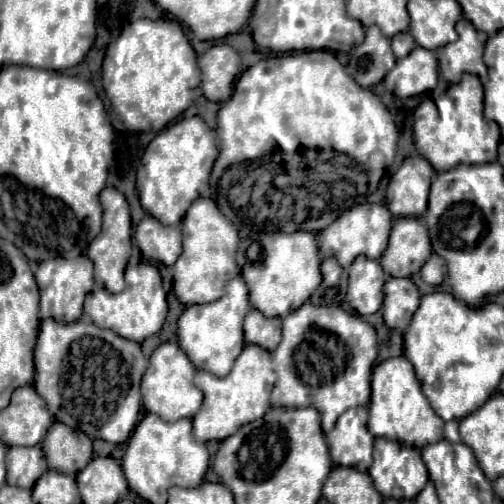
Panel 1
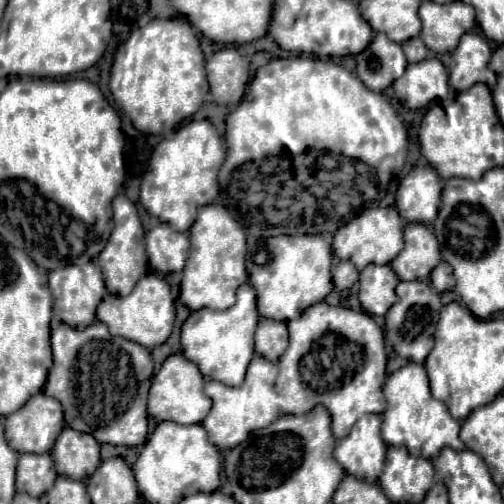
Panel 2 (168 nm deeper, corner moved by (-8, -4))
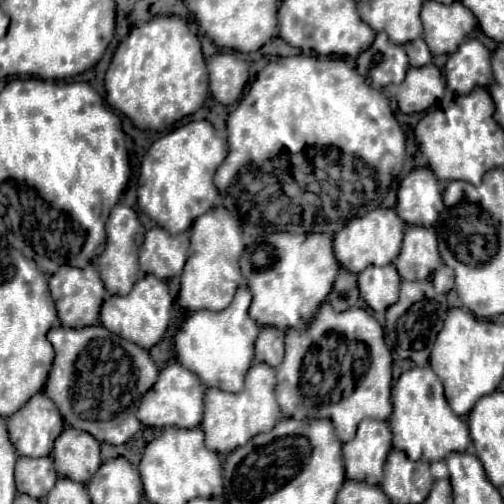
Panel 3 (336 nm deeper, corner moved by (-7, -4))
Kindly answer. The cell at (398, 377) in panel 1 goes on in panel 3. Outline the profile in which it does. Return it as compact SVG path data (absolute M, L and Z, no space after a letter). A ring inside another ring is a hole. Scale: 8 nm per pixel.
M413 367L401 373L391 389L391 403L393 413L389 417L389 425L393 433L393 447L405 451L413 461L443 461L453 451L467 451L467 423L447 405L443 385L431 367Z

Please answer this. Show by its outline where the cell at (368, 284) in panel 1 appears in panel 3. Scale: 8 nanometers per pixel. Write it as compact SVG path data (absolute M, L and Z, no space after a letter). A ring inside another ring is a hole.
M393 265L367 267L359 273L359 289L363 301L377 313L383 313L397 301L401 277Z

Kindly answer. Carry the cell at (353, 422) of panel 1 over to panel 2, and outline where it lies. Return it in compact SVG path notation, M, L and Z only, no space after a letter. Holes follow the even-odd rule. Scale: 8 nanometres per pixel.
M364 415L354 423L350 435L338 441L334 457L348 475L360 477L368 483L378 481L388 449L388 445L382 441L380 427L380 415Z

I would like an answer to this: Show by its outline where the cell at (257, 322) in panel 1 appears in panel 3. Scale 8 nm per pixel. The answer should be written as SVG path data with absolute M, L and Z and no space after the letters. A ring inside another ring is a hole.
M261 327L261 333L255 341L255 361L277 367L285 355L285 331L277 327Z

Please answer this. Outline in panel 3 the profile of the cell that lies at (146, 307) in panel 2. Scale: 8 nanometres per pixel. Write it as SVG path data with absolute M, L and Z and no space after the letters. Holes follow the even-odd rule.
M145 275L137 281L137 285L131 289L129 295L109 295L103 301L99 321L105 329L111 329L113 333L119 333L121 337L127 337L127 341L135 341L143 349L151 349L161 341L161 337L167 331L169 319L171 319L171 305L173 299L167 291L167 283L163 279L157 279L155 275Z

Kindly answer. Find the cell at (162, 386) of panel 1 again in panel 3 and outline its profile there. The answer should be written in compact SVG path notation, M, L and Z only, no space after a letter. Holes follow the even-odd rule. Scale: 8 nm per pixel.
M169 361L167 367L159 373L157 383L145 393L137 417L143 425L153 429L161 429L167 425L179 425L185 429L199 427L203 419L203 393L205 385L199 381L199 377L195 377L195 373L179 365L179 361Z

